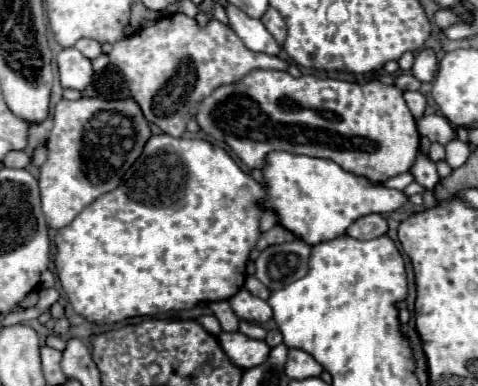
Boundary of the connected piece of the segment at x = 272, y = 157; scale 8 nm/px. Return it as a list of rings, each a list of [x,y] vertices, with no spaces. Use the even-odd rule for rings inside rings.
[[[275,152],[267,156],[263,176],[267,182],[267,198],[263,204],[277,212],[281,226],[311,246],[341,236],[359,216],[393,212],[407,202],[407,196],[401,190],[375,188],[367,178],[347,174],[335,162],[321,158]]]

